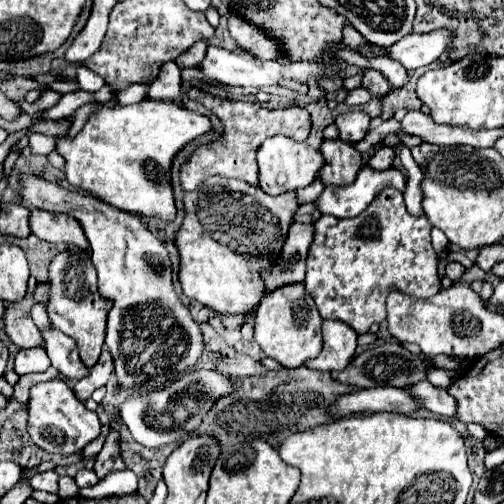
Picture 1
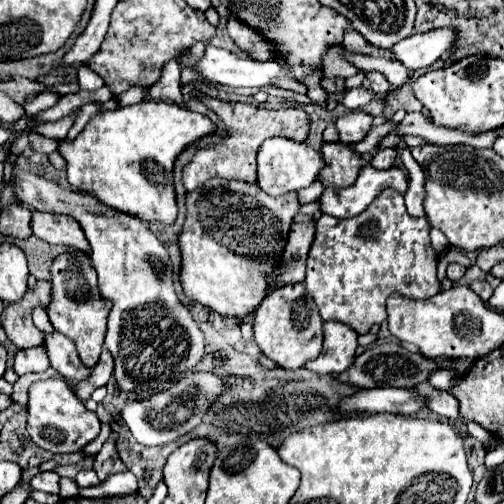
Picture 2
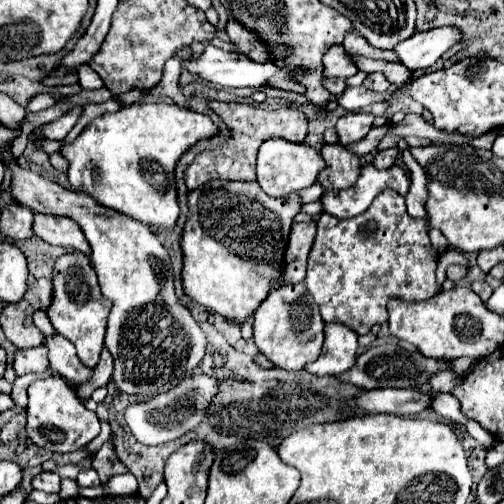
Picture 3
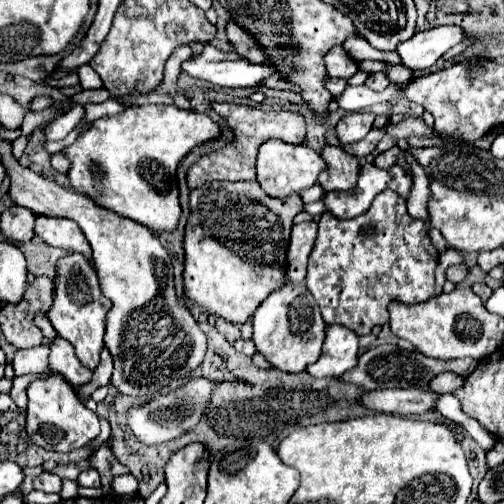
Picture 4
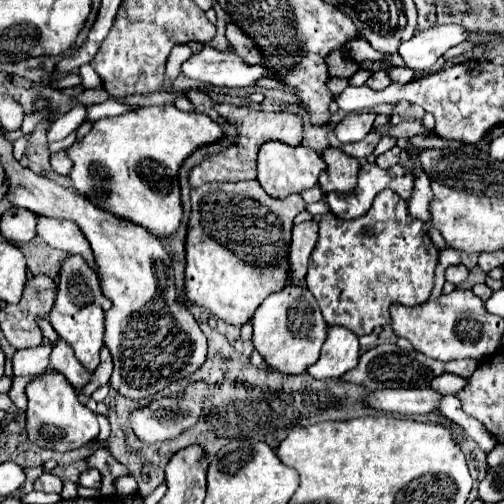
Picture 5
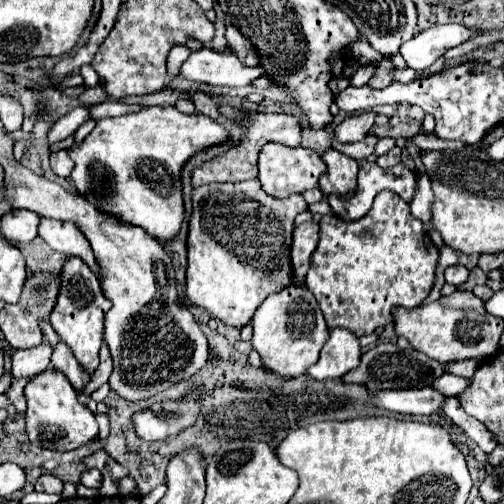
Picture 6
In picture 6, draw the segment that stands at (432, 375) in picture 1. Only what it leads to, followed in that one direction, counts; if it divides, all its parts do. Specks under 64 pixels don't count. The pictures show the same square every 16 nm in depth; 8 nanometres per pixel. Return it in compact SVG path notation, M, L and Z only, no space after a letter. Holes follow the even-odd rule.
M442 374L440 378L436 378L436 382L432 382L432 388L438 390L444 396L458 396L460 392L464 392L470 386L468 378L460 378L454 374Z

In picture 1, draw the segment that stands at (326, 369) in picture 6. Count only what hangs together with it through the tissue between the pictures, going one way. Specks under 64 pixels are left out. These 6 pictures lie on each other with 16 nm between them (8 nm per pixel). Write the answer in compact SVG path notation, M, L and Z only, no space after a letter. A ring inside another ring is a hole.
M324 320L322 336L324 336L324 348L322 348L320 356L308 360L306 366L314 368L314 370L322 370L322 372L344 370L354 358L358 334L348 324L344 324L340 320L338 322Z

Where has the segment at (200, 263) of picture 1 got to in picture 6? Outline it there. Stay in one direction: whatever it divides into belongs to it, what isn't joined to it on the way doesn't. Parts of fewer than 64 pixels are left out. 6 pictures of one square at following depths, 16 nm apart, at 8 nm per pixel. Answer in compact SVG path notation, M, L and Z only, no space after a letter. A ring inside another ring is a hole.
M258 180L194 188L186 242L186 298L228 326L248 324L266 296L292 284L288 252L294 216L304 210L306 202L300 194L278 200L268 196Z

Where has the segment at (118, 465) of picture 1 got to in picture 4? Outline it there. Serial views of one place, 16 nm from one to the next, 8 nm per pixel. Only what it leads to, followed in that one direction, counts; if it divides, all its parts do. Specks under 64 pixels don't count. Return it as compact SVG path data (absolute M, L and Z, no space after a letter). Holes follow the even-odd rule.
M108 442L90 456L90 464L92 464L92 468L98 470L104 488L108 488L108 480L112 480L112 476L120 476L120 474L128 472L128 468L124 464L120 464L116 456L112 456Z

